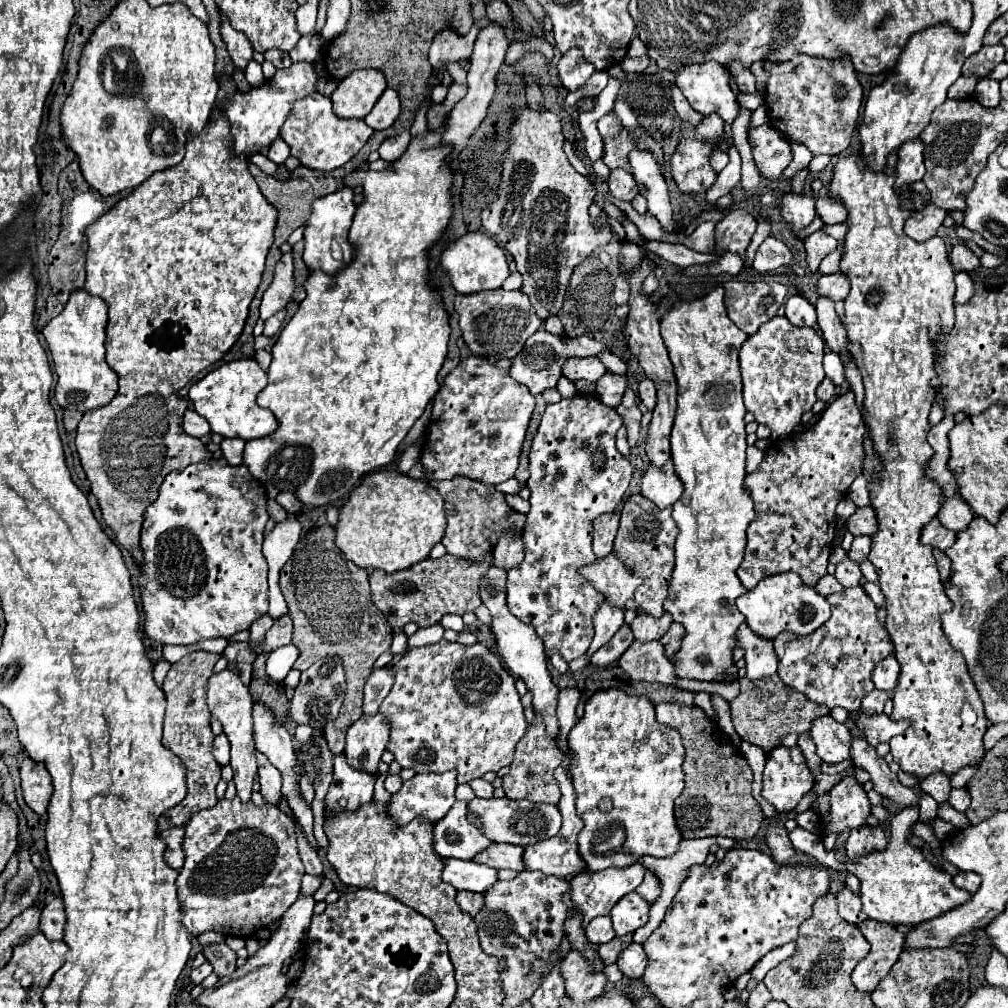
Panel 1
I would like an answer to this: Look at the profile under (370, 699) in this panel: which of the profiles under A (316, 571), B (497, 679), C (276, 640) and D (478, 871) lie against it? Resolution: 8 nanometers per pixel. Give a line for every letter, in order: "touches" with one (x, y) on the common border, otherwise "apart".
A: touches (363, 691)
B: touches (389, 690)
C: apart
D: apart

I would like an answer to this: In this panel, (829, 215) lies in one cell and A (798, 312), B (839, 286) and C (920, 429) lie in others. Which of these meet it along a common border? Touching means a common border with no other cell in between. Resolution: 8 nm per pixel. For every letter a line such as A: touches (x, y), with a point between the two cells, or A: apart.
A: apart
B: apart
C: touches (842, 204)

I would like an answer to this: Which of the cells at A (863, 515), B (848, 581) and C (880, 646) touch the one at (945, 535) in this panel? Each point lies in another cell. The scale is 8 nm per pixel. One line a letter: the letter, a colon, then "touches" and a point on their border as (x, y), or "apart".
A: apart
B: apart
C: apart

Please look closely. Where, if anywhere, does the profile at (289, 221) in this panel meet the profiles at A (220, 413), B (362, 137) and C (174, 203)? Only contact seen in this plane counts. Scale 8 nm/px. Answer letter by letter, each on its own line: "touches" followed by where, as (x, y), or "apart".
A: touches (237, 359)
B: touches (336, 167)
C: touches (265, 258)

